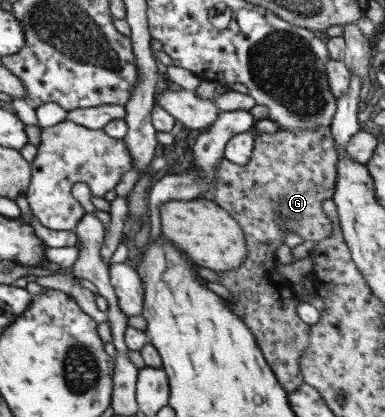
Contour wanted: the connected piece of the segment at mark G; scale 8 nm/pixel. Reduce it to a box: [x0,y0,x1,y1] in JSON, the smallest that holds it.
[213,126,337,392]

